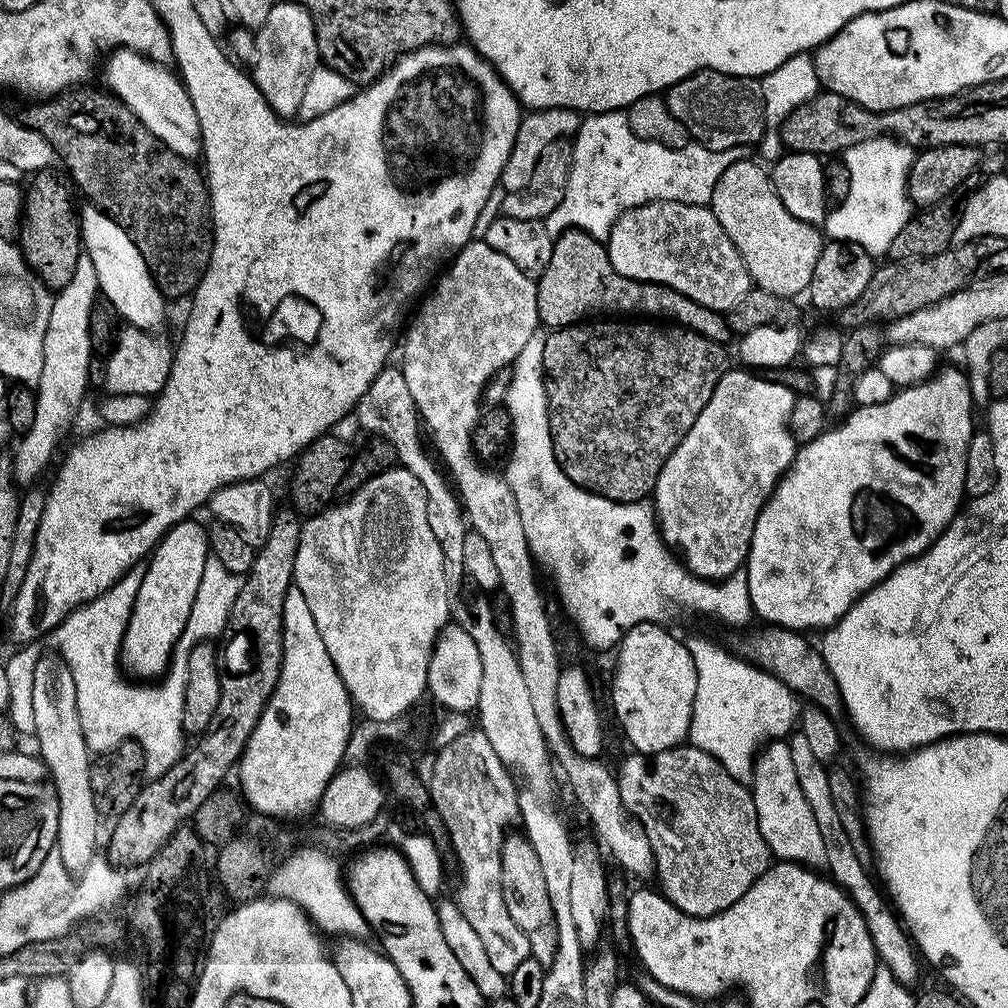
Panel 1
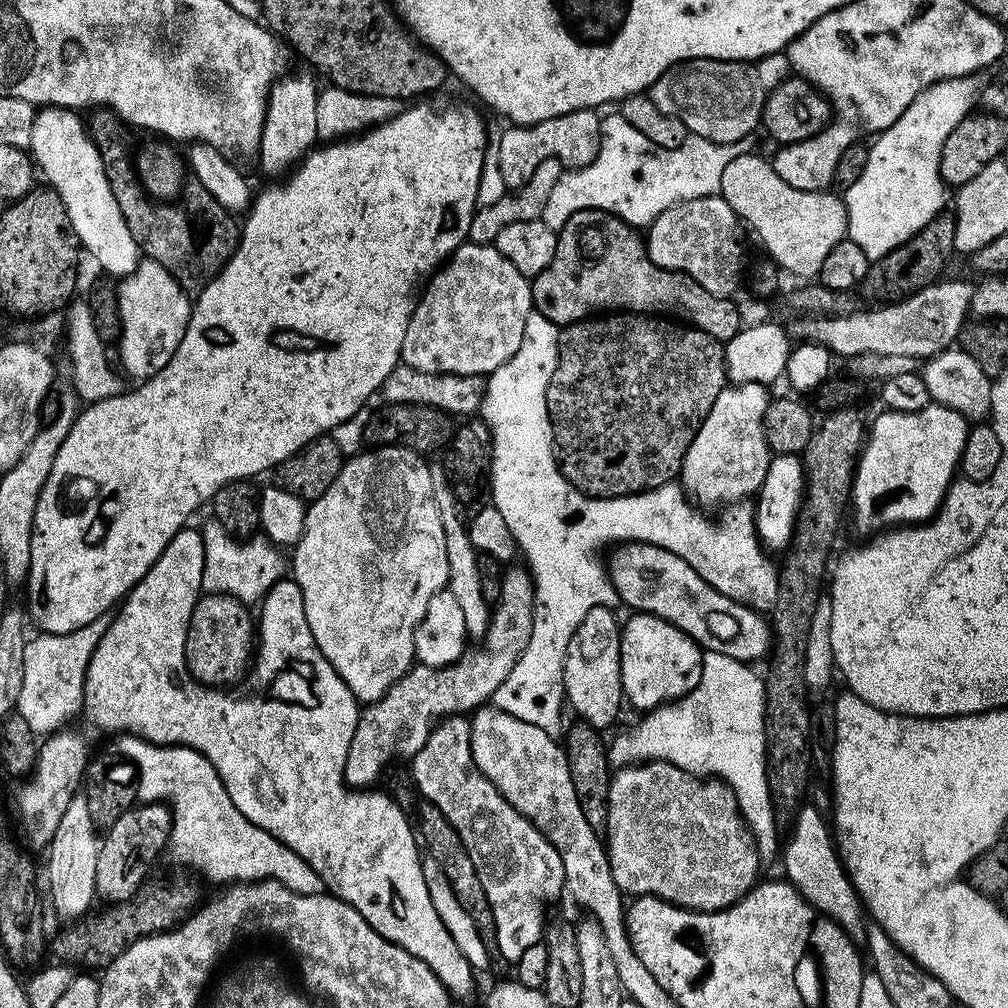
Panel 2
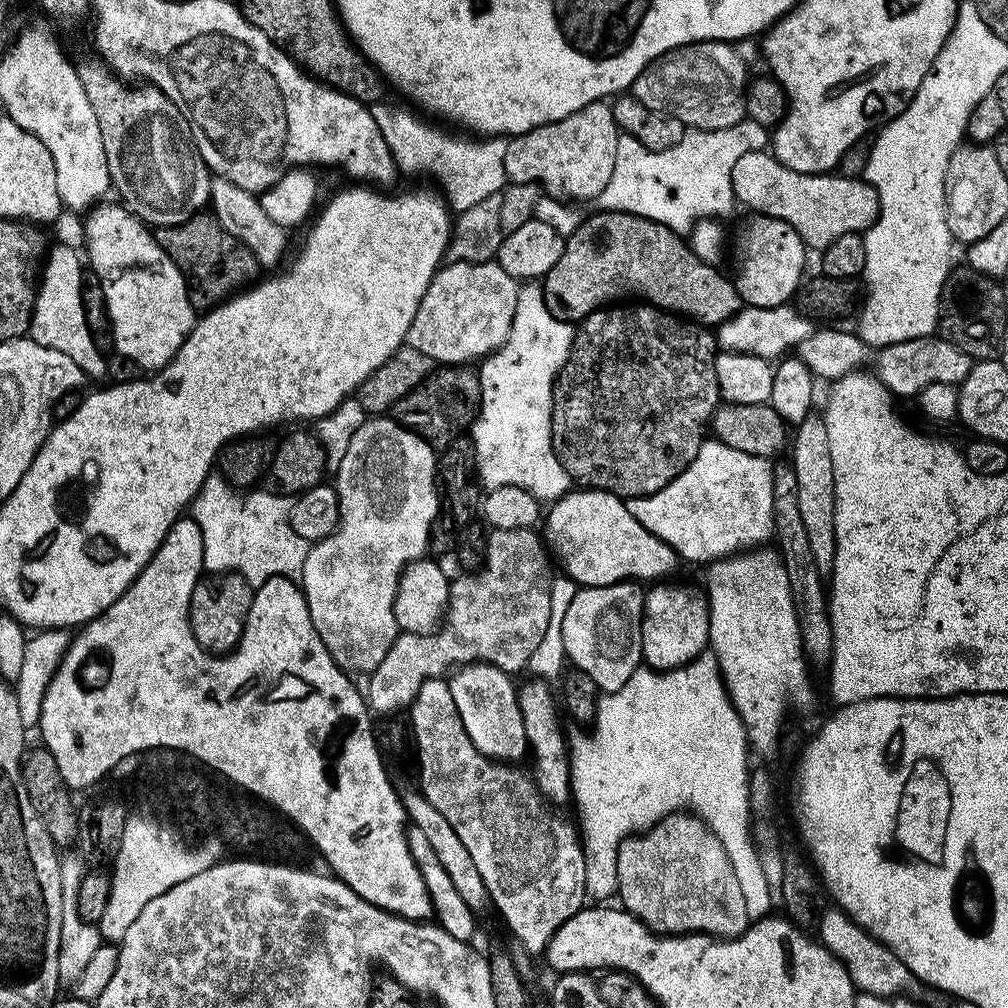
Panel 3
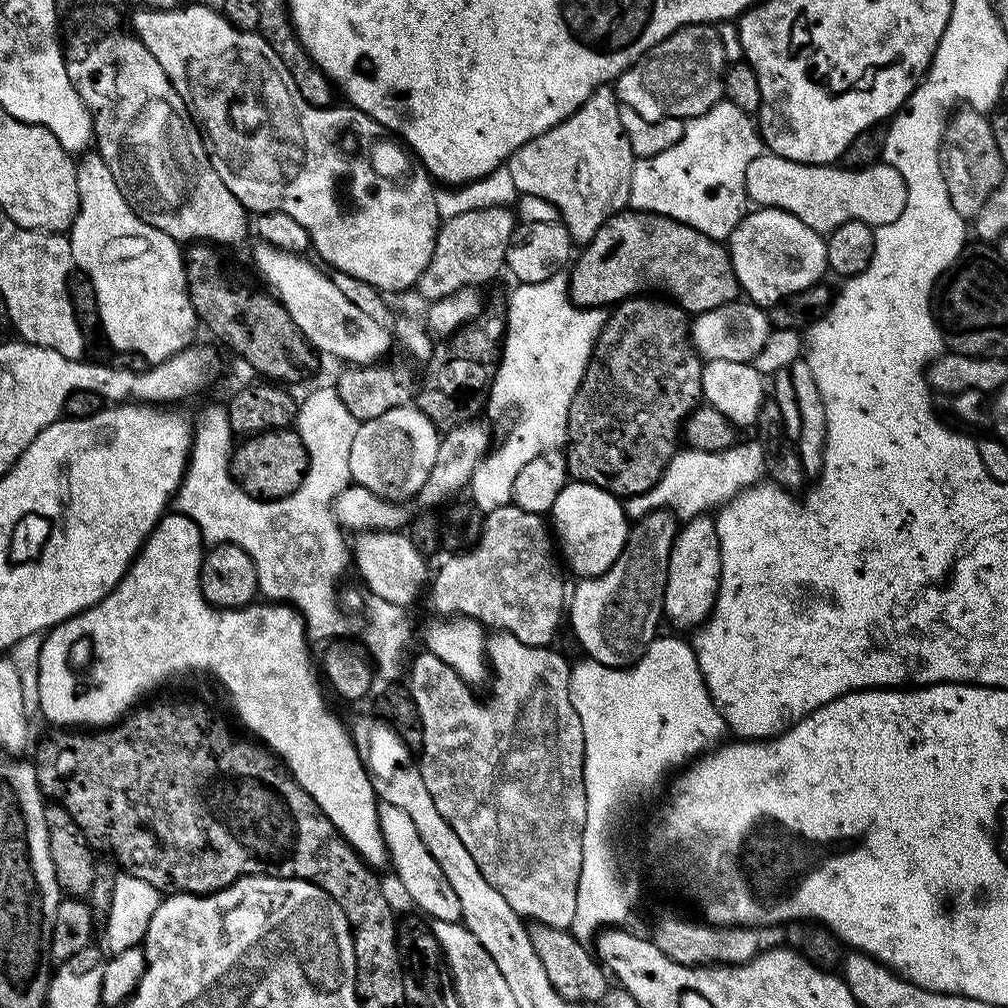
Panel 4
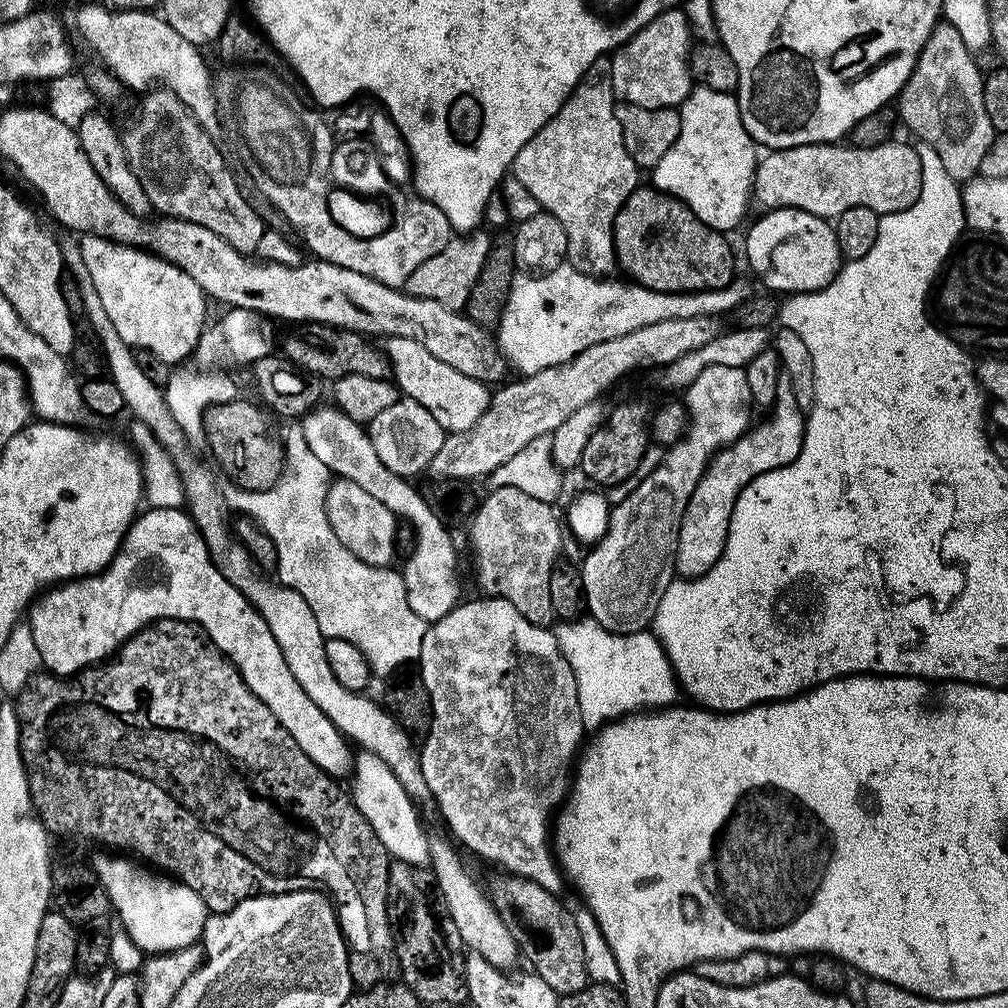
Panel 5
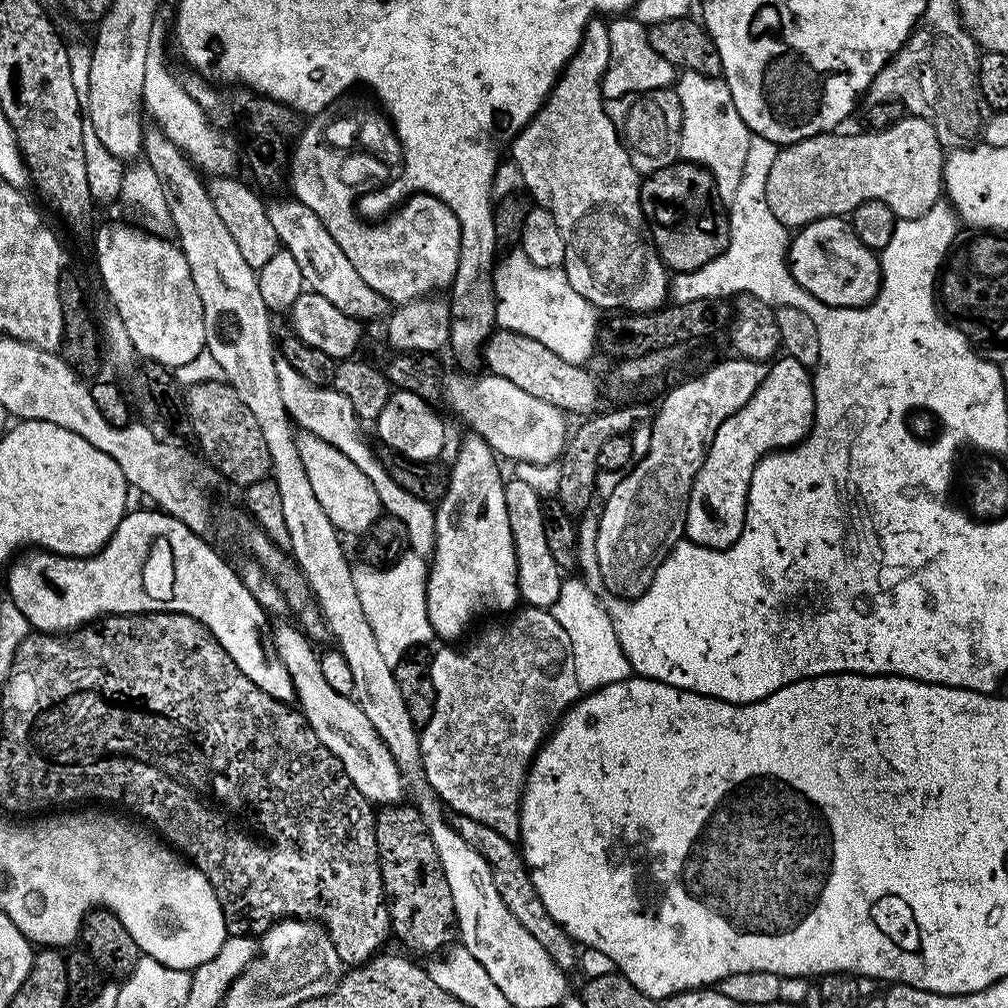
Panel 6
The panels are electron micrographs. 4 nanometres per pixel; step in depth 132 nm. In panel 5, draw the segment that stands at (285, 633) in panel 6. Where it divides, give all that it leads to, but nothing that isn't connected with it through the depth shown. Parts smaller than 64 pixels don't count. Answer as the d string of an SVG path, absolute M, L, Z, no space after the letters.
M364 750L355 757L351 780L351 799L366 822L370 822L374 834L378 834L378 842L382 842L389 857L401 864L427 865L430 860L430 836L424 833L420 825L420 816L412 805L415 804L413 797L405 791L398 778L394 778L392 771L373 752Z

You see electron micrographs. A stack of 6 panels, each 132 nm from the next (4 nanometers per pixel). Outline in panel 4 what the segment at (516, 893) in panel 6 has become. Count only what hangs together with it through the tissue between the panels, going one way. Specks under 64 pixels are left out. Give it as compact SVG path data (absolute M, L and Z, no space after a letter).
M532 922L528 924L528 933L534 946L534 954L538 954L542 967L546 970L546 978L550 978L550 986L558 990L560 997L573 1005L592 1003L595 1005L603 998L610 985L609 977L598 963L597 957L589 949L588 953L584 949L587 947L577 940L571 931Z

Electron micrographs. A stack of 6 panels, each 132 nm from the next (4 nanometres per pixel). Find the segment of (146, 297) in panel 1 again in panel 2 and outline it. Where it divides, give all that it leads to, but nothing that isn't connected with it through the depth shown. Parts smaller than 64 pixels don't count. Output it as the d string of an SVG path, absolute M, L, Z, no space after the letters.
M44 106L35 113L33 129L30 135L29 149L35 167L44 171L47 183L62 198L66 206L66 214L70 214L70 222L76 231L76 239L80 241L83 251L88 252L105 268L112 278L123 278L136 269L142 258L134 238L130 238L130 230L126 230L126 218L122 218L122 210L118 210L118 201L114 199L114 190L110 190L108 175L104 169L104 159L93 143L85 121L79 120L77 113L70 108L54 108Z

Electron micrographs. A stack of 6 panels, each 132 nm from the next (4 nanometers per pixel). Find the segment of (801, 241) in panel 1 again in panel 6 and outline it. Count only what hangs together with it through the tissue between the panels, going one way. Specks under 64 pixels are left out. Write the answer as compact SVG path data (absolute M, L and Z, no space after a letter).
M905 115L904 119L879 130L863 130L857 136L825 134L802 140L779 149L766 178L766 206L785 228L799 230L804 225L827 216L847 217L862 202L881 200L902 220L926 214L941 199L944 187L945 149L940 147L938 134L921 116Z

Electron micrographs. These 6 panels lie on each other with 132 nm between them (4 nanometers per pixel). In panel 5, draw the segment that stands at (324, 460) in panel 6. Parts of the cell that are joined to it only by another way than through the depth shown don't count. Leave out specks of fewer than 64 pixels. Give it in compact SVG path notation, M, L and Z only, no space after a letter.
M336 478L328 485L324 505L338 542L342 542L342 546L346 546L346 550L356 556L357 560L373 566L388 566L393 563L392 543L396 540L398 517L389 508L382 506L382 502L374 498L374 494L366 494L366 490L358 486L358 482Z

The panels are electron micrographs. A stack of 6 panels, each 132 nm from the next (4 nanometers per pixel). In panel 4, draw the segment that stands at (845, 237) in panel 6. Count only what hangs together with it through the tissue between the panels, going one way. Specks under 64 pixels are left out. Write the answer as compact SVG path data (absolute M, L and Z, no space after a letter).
M757 207L749 211L741 218L726 247L741 293L765 310L798 290L821 283L824 272L829 271L825 237L810 230L802 218L794 218L794 214L781 208Z

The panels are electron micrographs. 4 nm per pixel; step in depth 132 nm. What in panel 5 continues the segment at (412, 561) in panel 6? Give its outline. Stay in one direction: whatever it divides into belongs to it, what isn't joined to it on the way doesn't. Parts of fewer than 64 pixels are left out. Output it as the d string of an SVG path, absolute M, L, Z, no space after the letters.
M296 434L292 440L292 452L287 453L286 467L280 483L264 492L246 492L243 488L229 487L226 504L229 509L237 508L249 520L255 521L261 531L274 542L277 550L277 568L274 576L285 588L294 590L310 606L314 618L318 622L318 630L322 630L325 638L342 638L354 642L362 654L366 654L368 665L377 677L388 678L397 670L403 669L411 662L419 661L422 650L422 638L426 622L410 610L410 602L406 598L406 586L403 575L399 571L391 572L388 566L373 566L357 560L356 556L338 542L334 530L328 521L324 499L328 493L330 469L322 462L322 458L314 458L314 450L306 442L303 434Z

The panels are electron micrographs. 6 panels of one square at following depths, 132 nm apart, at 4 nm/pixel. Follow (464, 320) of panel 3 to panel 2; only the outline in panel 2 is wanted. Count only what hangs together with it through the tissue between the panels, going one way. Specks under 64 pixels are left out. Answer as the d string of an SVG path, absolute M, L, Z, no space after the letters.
M465 242L419 293L416 309L412 311L406 334L402 337L401 361L406 366L414 366L414 370L487 377L495 368L514 358L526 334L526 318L533 310L529 277L514 270L514 265L502 258L495 246Z

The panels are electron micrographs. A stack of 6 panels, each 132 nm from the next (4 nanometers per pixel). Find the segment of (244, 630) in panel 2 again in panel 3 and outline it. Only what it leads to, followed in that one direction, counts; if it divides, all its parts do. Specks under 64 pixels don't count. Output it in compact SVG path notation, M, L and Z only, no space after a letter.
M221 573L211 578L201 577L191 592L188 611L188 621L195 640L205 651L213 655L225 655L231 652L244 632L244 623L254 600L253 587L236 573Z

